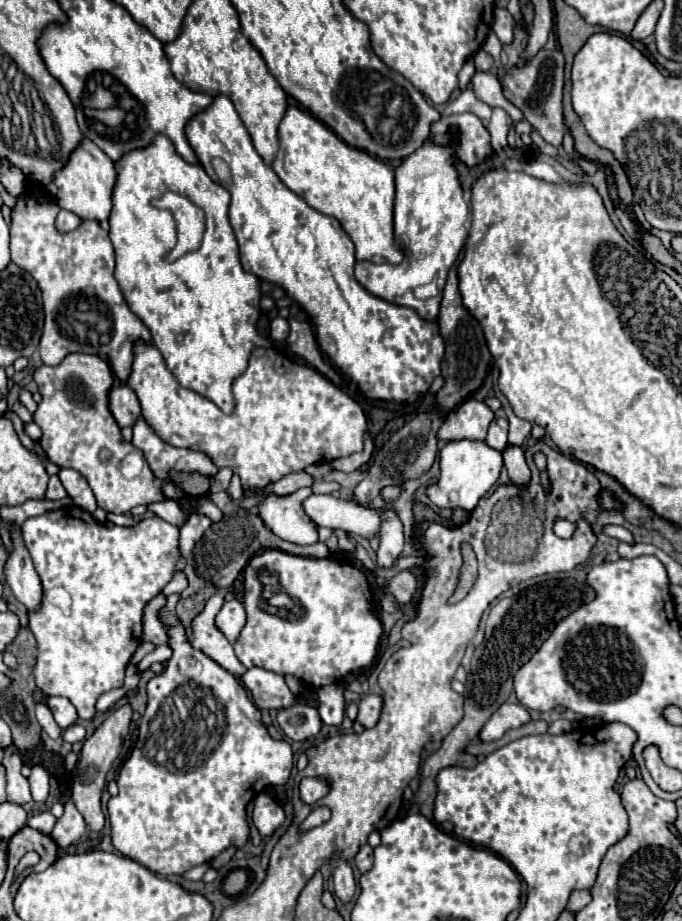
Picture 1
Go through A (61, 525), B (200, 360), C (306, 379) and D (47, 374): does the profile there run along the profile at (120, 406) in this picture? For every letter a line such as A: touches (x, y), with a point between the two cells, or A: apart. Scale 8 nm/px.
A: apart
B: apart
C: touches (136, 398)
D: touches (108, 407)

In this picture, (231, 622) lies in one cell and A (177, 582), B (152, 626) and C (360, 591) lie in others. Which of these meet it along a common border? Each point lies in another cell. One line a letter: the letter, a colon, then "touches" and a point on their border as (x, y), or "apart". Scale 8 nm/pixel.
A: apart
B: apart
C: touches (244, 623)

